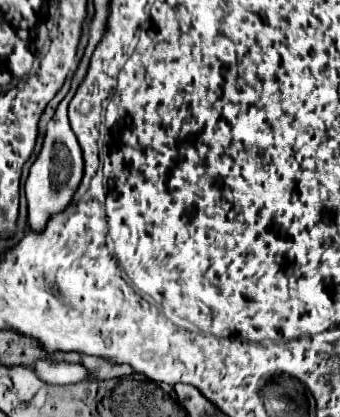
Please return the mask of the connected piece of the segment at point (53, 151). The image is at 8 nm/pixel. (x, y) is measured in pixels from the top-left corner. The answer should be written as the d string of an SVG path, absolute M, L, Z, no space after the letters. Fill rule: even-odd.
M68 98L62 100L56 108L54 118L48 122L44 144L40 154L36 156L36 162L30 166L30 174L26 178L26 200L28 200L28 222L34 232L42 232L52 212L62 212L70 202L72 196L82 180L84 160L82 150L78 146L78 140L70 128L68 122Z

